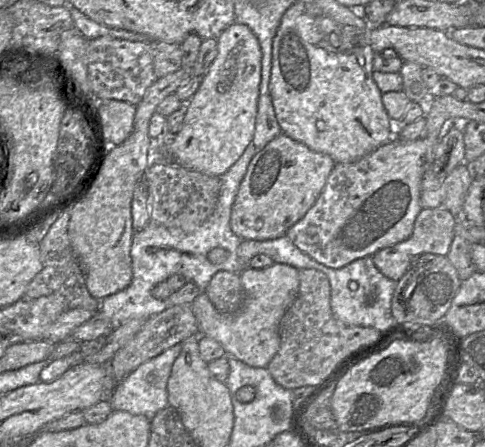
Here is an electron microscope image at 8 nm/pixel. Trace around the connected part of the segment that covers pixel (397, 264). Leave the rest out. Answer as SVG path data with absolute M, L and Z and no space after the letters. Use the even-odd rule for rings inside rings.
M444 207L431 209L423 208L416 217L412 234L408 239L381 249L372 256L375 266L384 276L398 282L420 255L431 253L446 256L455 235L457 219L459 218L455 217Z

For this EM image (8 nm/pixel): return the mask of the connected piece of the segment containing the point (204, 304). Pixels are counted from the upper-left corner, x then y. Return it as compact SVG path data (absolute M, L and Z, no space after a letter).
M273 263L262 269L246 267L240 272L240 279L245 298L242 307L237 312L219 312L205 291L200 293L190 306L201 336L219 342L226 356L232 356L252 367L264 368L279 350L279 324L297 296L299 270L283 263Z

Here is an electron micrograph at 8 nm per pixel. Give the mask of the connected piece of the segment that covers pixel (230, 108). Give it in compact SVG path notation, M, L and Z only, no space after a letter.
M233 22L217 38L218 54L196 93L186 104L186 114L180 131L175 136L164 135L154 140L154 157L158 161L177 164L209 176L222 176L253 142L261 83L262 51L252 30Z

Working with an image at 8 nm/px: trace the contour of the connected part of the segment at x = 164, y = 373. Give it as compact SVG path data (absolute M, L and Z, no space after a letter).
M176 344L158 356L142 363L121 382L117 383L111 397L107 401L113 411L124 411L135 415L143 415L151 420L161 409L169 405L168 379L172 366L181 352L181 344Z

